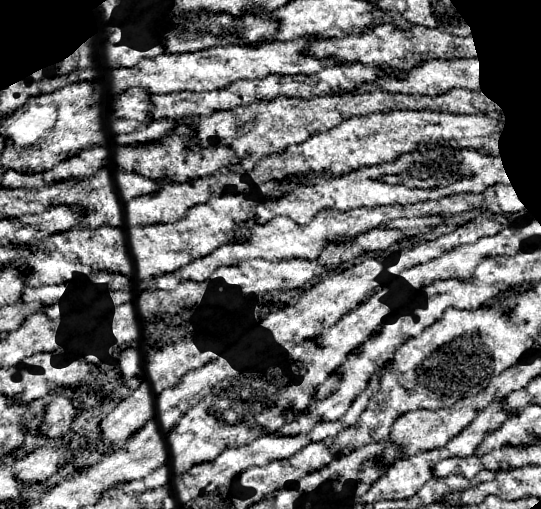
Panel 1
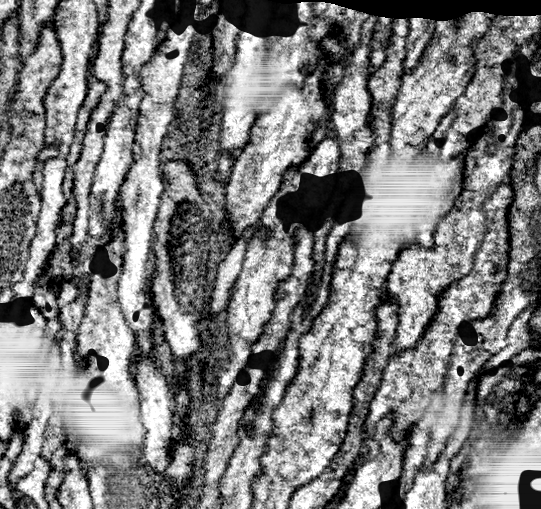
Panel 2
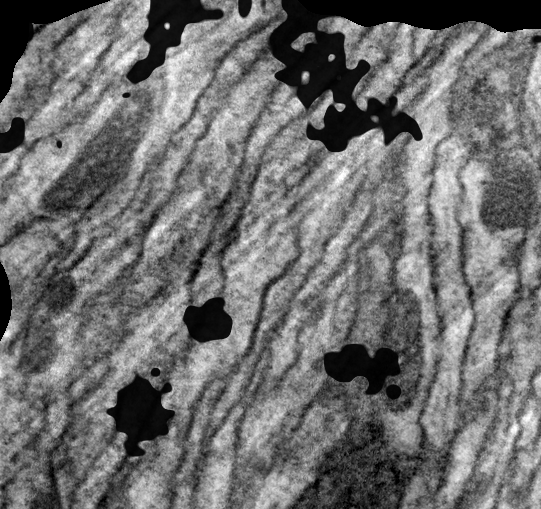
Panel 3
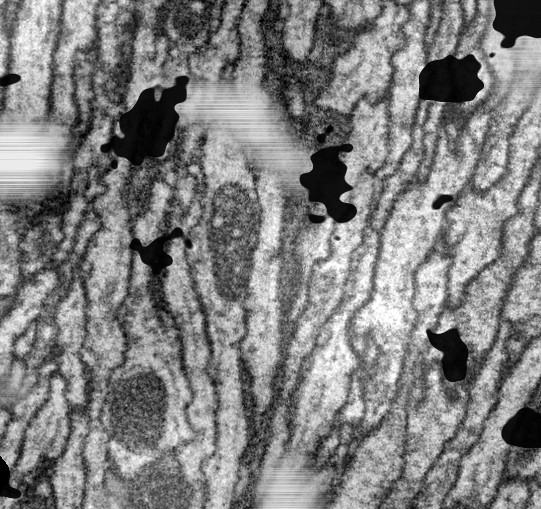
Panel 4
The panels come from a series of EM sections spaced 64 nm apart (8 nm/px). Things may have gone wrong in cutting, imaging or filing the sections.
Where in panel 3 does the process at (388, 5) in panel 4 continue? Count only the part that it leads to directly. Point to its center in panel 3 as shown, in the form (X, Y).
(262, 500)

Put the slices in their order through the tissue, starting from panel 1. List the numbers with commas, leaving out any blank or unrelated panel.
1, 4, 3, 2

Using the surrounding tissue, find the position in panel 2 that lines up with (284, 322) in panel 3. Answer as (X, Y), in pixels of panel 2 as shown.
(306, 271)

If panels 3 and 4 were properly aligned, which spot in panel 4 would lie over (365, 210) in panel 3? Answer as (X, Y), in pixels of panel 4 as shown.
(279, 382)

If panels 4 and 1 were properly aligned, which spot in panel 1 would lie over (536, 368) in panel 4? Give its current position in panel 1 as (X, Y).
(184, 67)

